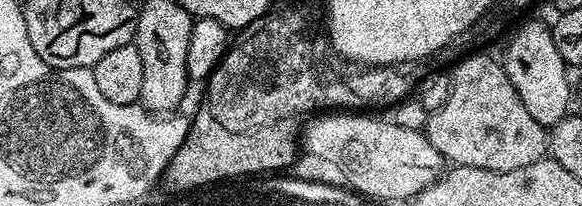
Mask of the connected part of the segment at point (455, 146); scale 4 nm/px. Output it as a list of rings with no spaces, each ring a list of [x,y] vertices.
[[[469,54],[451,68],[450,97],[428,117],[430,145],[449,164],[491,171],[522,169],[522,165],[545,158],[546,128],[530,117],[503,66],[480,54]]]

